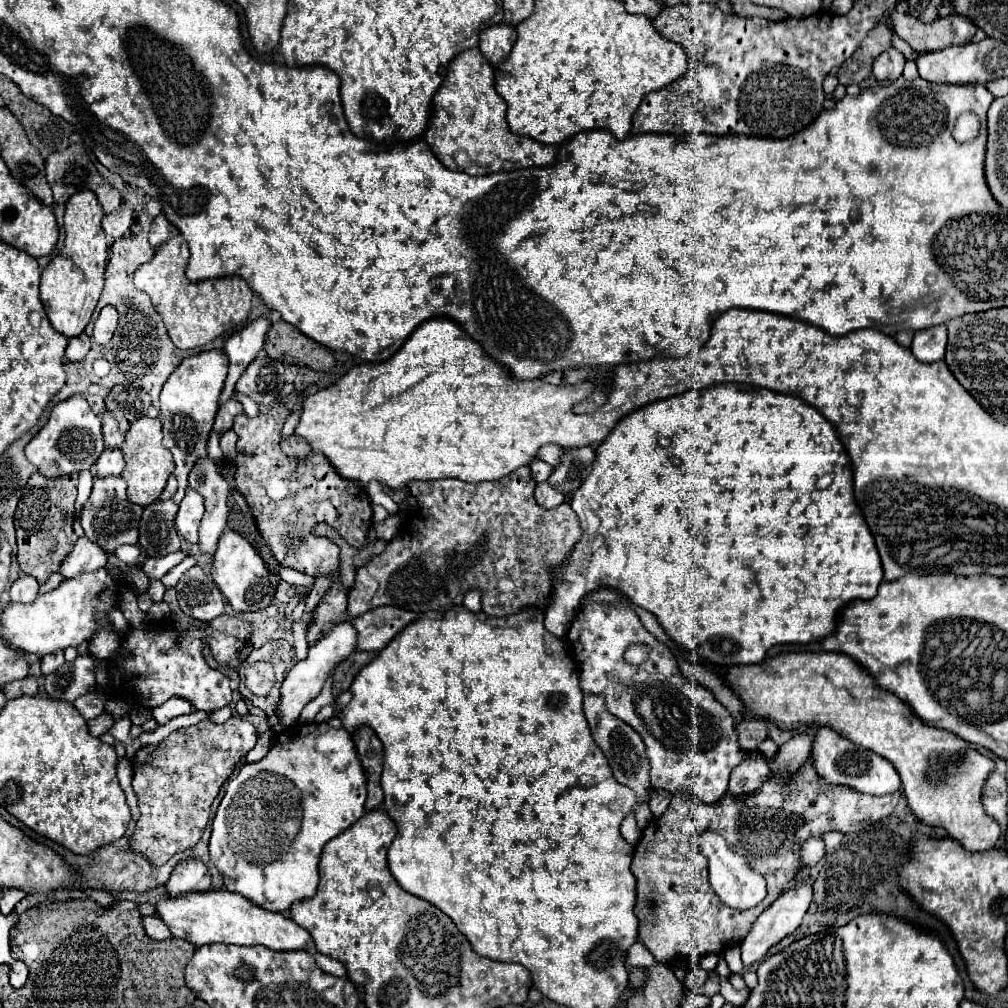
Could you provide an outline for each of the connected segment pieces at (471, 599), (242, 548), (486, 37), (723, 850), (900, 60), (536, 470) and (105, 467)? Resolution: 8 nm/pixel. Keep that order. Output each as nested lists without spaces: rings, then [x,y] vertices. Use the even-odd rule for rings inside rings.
[[[471,590],[469,594],[465,594],[463,606],[467,610],[471,610],[471,612],[479,612],[481,610],[481,592],[479,590]]]
[[[231,530],[219,538],[217,550],[213,554],[211,578],[215,580],[215,584],[219,586],[219,590],[235,612],[255,612],[269,606],[279,584],[279,578],[269,572],[257,550],[241,534]]]
[[[511,24],[489,26],[479,36],[479,48],[489,58],[489,62],[497,66],[511,52],[515,38],[517,38],[517,32],[515,28],[511,28]]]
[[[701,832],[695,838],[695,848],[699,854],[703,854],[709,860],[709,880],[711,880],[715,894],[721,898],[721,902],[725,902],[731,908],[743,910],[743,908],[757,906],[765,898],[765,894],[767,894],[765,880],[755,870],[751,870],[751,866],[747,864],[747,858],[743,858],[741,854],[735,854],[727,846],[725,838],[721,838],[715,832]]]
[[[891,46],[875,58],[873,74],[879,82],[893,82],[903,74],[903,64],[905,64],[903,54]]]
[[[531,460],[529,468],[531,468],[531,476],[533,476],[535,482],[545,482],[545,480],[549,478],[551,470],[553,470],[553,468],[547,466],[543,460]]]
[[[105,448],[97,460],[97,476],[101,474],[121,474],[125,468],[125,460],[123,460],[123,452],[121,448]]]

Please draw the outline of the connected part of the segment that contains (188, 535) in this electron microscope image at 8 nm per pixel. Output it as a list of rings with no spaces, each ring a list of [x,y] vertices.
[[[187,488],[177,514],[177,530],[189,542],[199,542],[199,522],[205,514],[205,504],[199,492]]]

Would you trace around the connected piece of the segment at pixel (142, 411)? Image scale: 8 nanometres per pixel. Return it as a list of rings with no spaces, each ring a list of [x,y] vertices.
[[[113,386],[107,396],[107,410],[119,422],[121,432],[125,434],[133,420],[147,414],[151,406],[151,396],[139,386]]]

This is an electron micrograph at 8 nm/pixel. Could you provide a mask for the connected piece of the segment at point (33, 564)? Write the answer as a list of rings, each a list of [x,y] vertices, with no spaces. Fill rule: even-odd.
[[[91,470],[79,472],[79,484],[77,484],[77,472],[61,478],[45,478],[43,474],[35,472],[29,478],[15,512],[17,562],[25,574],[35,576],[41,584],[47,582],[49,574],[59,570],[61,562],[73,550],[73,542],[77,540],[77,534],[73,532],[73,520],[75,514],[77,516],[81,514],[83,504],[91,494],[91,484],[93,484]],[[77,488],[79,488],[79,496],[77,496]]]

